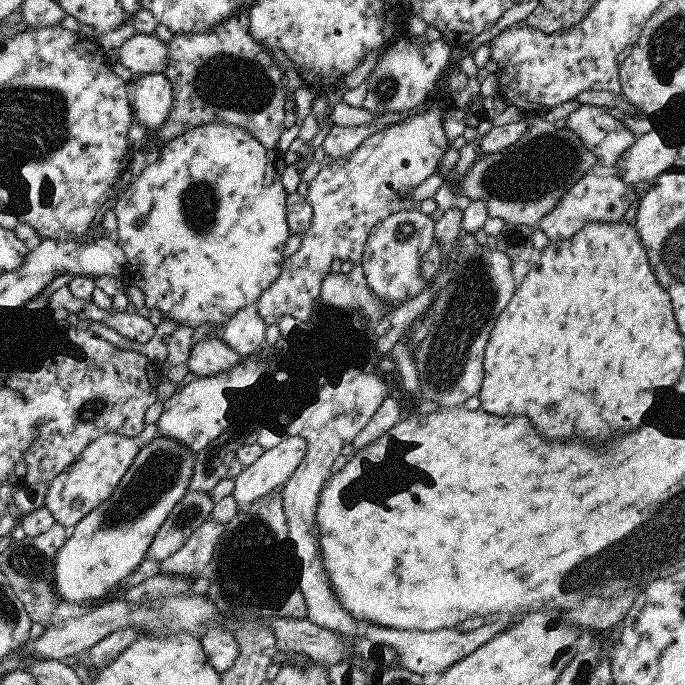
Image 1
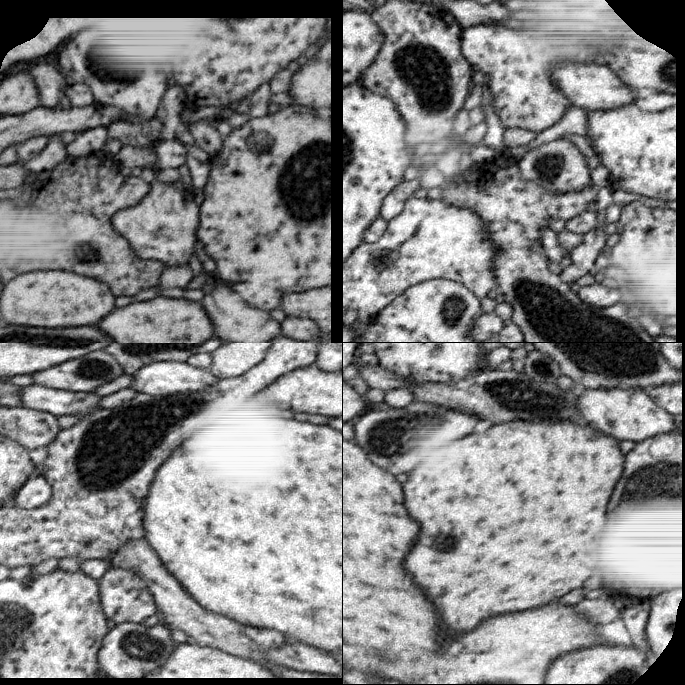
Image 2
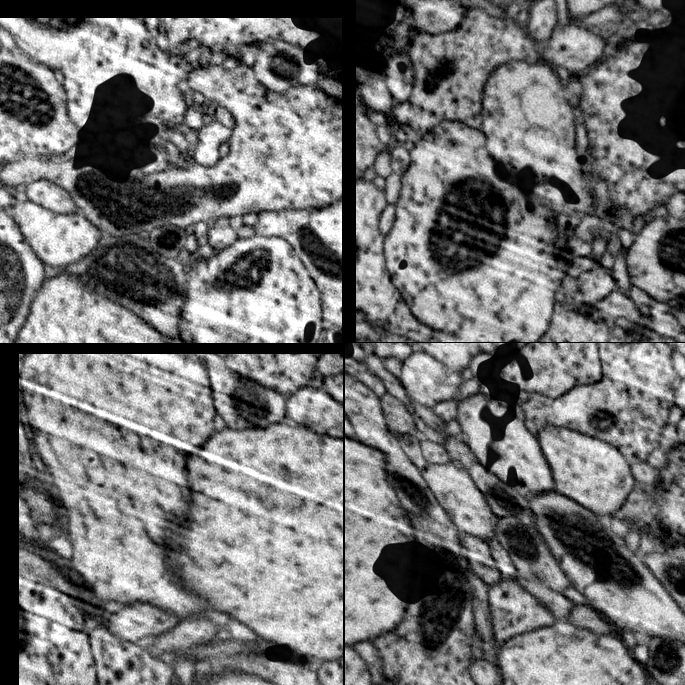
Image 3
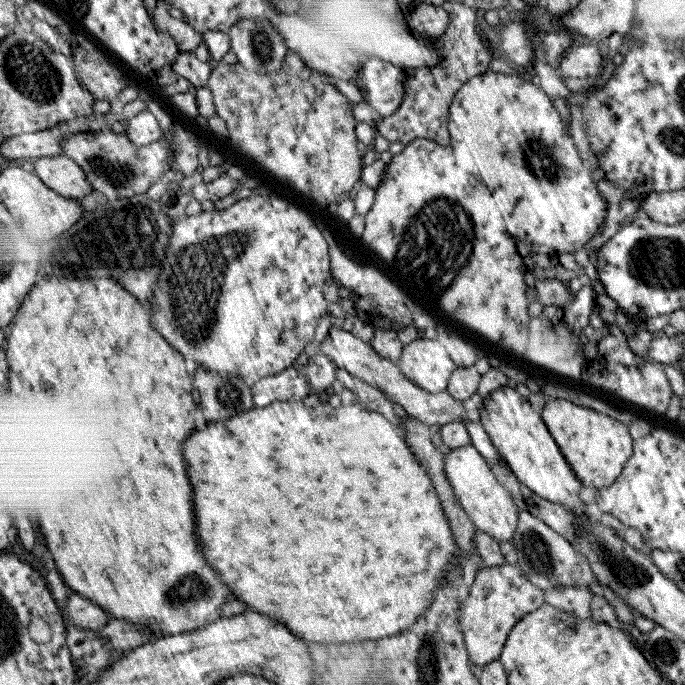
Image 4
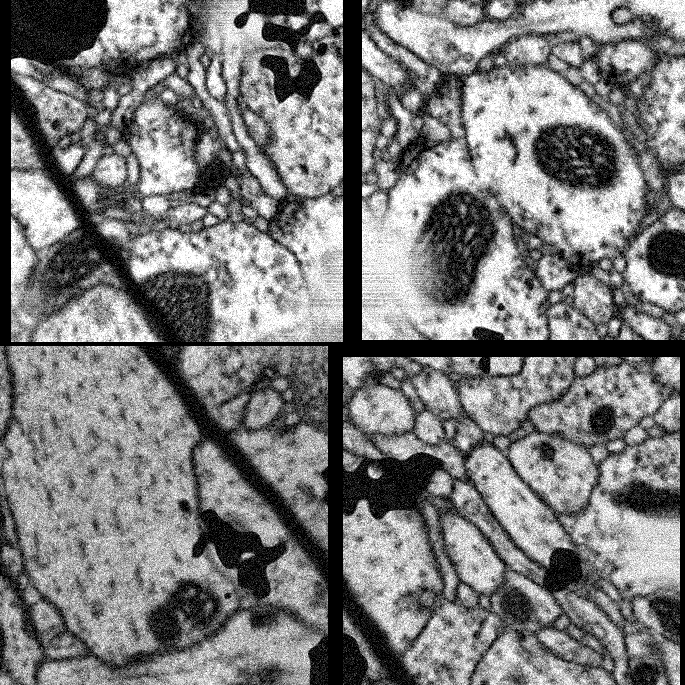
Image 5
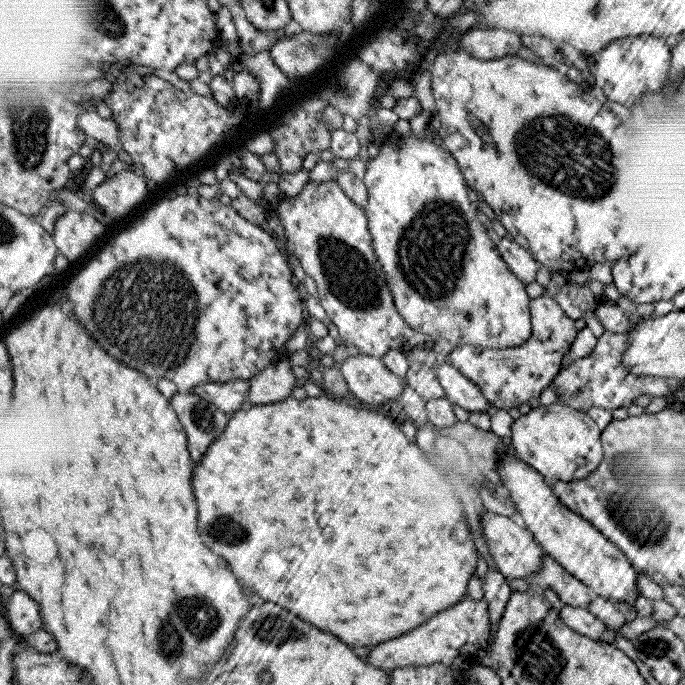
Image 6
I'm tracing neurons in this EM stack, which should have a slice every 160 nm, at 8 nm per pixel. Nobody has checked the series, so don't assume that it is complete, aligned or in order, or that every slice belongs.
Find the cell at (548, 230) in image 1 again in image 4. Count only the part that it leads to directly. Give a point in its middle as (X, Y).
(42, 216)

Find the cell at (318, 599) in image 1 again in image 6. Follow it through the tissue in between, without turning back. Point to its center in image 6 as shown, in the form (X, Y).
(228, 397)

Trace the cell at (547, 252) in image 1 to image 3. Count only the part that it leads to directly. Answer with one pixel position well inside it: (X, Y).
(115, 398)

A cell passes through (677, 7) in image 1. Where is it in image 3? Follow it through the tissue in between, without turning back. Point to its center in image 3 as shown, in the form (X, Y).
(20, 108)

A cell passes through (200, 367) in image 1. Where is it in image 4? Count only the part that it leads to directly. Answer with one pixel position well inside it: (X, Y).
(423, 359)

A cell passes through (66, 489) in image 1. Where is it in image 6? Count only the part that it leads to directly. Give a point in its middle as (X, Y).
(561, 445)

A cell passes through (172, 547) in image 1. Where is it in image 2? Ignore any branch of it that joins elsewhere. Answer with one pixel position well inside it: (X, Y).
(87, 373)

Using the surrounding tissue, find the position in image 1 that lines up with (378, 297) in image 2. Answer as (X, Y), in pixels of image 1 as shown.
(348, 279)

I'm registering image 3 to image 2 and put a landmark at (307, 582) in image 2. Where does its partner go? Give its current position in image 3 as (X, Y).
(228, 564)

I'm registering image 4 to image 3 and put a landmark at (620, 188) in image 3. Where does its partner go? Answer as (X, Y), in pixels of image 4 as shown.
(601, 199)

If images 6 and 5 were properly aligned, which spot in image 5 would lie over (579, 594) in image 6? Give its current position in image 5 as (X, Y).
(566, 620)

